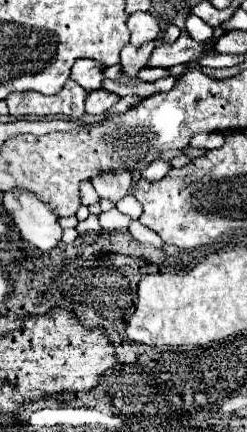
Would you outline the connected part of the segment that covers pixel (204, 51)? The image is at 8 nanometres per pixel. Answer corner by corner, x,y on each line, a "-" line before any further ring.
187,32
179,36
177,42
173,44
161,44
153,50
149,66
161,66
161,68
171,68
177,64
187,64
197,60
199,56
215,56
215,48
209,42
197,42
193,40

